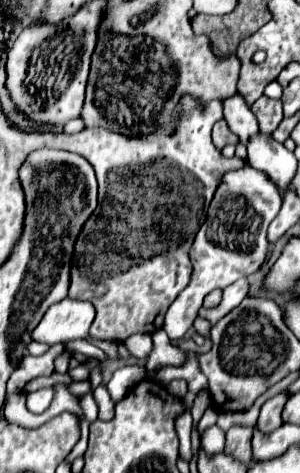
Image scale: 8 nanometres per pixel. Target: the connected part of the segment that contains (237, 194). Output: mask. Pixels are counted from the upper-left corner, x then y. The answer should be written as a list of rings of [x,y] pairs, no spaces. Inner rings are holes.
[[[248,164],[240,170],[224,174],[208,210],[208,218],[198,230],[190,248],[192,282],[172,302],[164,318],[164,330],[172,340],[178,340],[186,334],[186,330],[196,320],[196,314],[208,292],[212,292],[214,288],[226,288],[232,282],[250,276],[264,264],[268,254],[266,230],[272,218],[278,214],[280,204],[282,200],[276,184],[262,170],[254,170]]]

